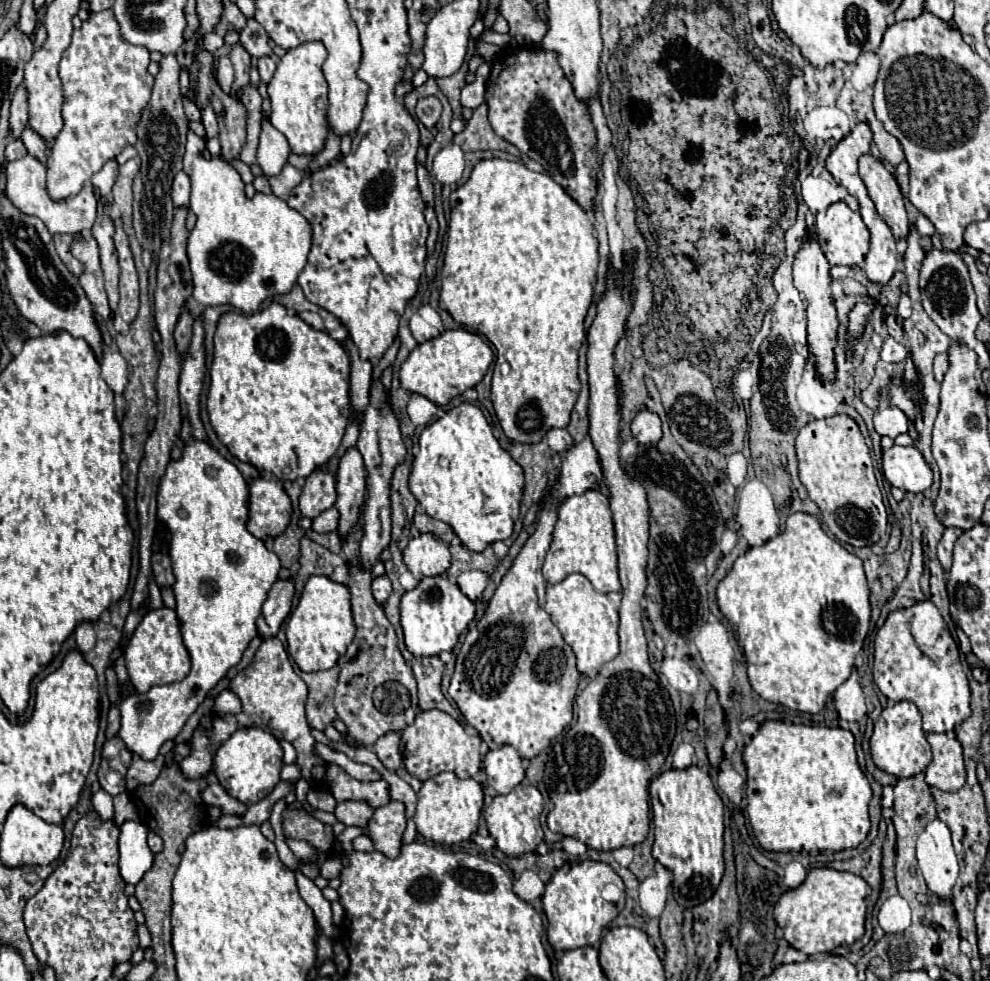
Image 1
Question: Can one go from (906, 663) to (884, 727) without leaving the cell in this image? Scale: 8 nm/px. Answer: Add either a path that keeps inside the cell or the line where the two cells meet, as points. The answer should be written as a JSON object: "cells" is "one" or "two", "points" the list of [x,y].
{"cells":"two","points":[[890,704],[896,704],[897,702],[902,702],[903,700],[913,702],[913,704],[917,706],[919,712],[921,713],[922,727],[926,733]]}

